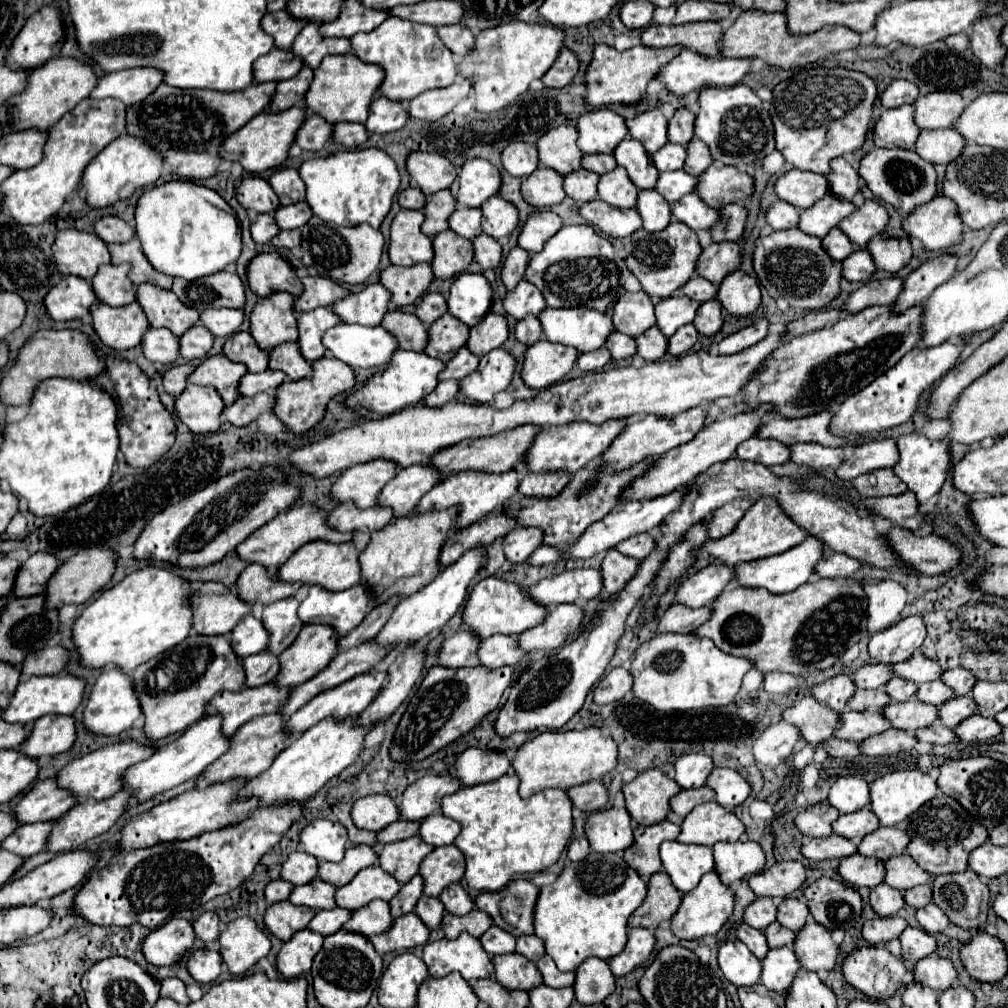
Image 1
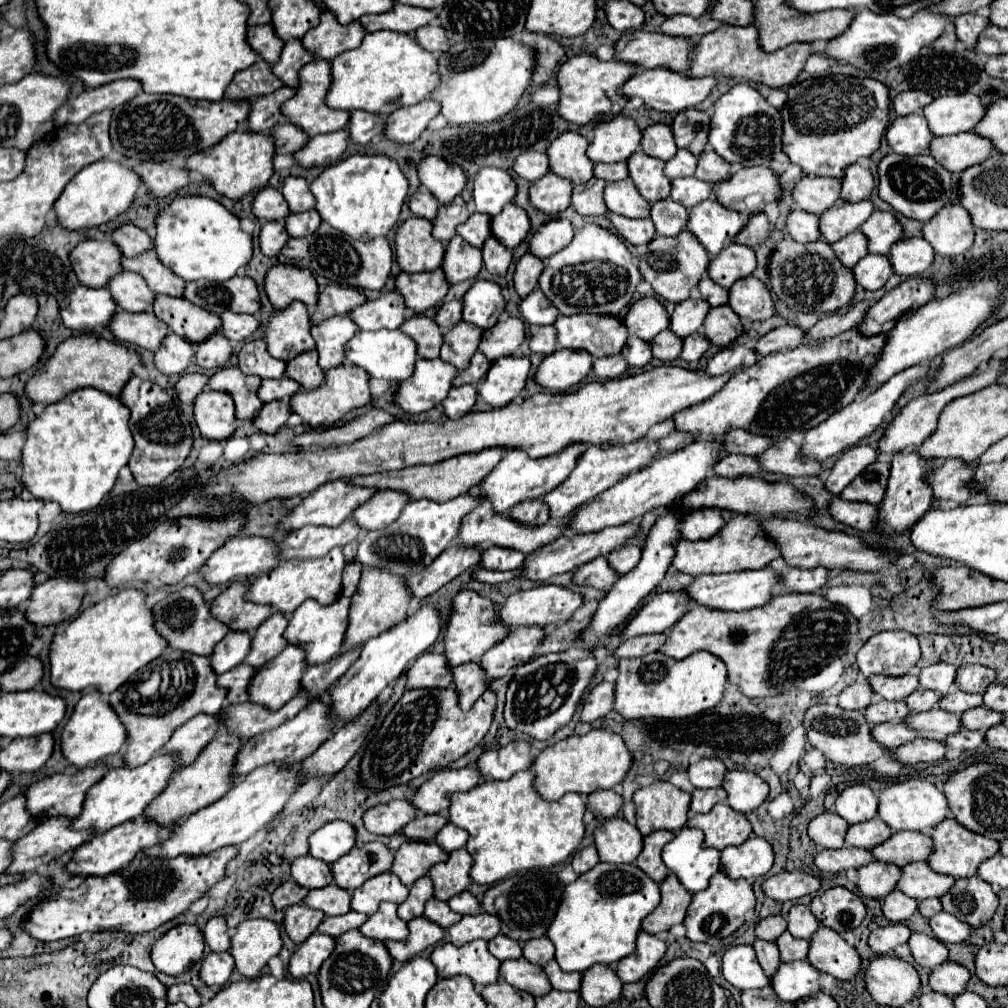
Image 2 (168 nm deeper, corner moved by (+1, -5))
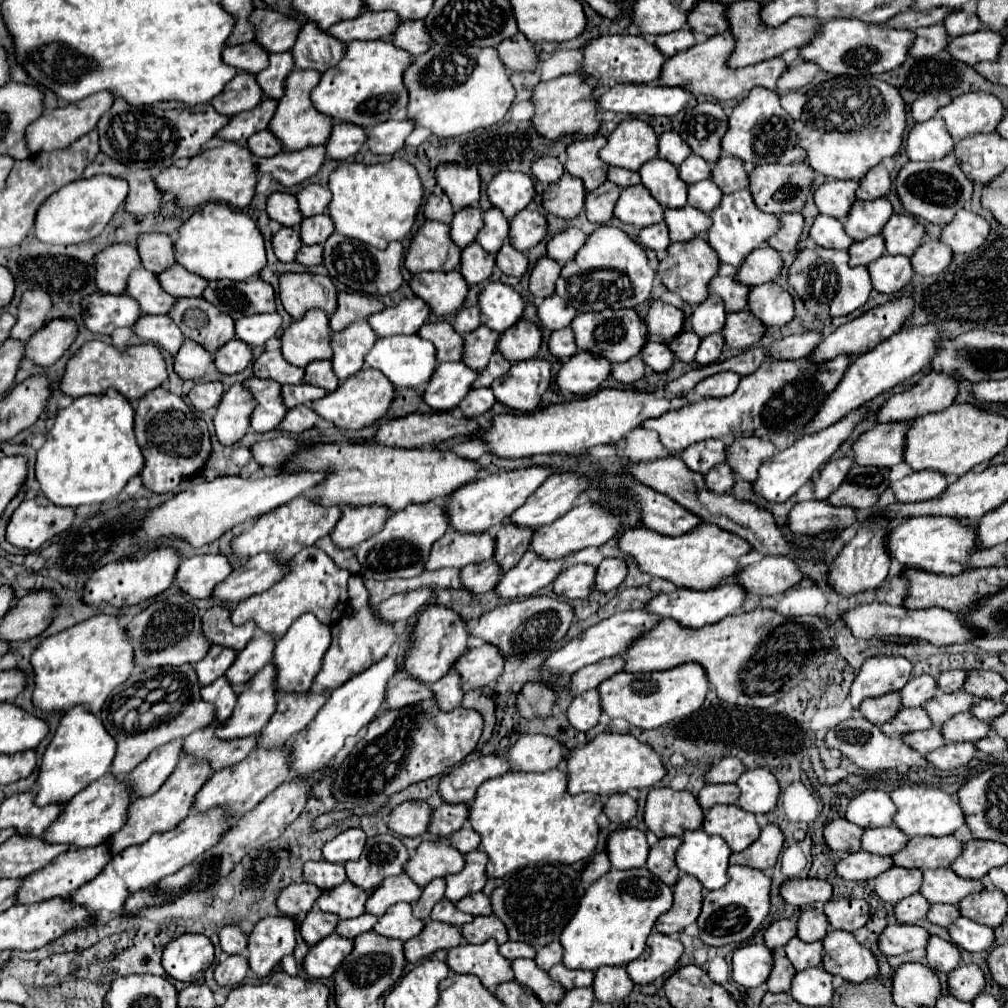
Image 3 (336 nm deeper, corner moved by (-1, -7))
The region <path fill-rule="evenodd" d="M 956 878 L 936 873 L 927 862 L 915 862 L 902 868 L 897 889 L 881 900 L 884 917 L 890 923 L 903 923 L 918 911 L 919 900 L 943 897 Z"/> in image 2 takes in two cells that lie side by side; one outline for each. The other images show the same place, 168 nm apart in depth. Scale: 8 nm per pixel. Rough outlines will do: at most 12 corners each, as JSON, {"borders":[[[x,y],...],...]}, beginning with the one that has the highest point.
{"borders":[[[927,862],[902,868],[899,891],[913,899],[943,897],[956,878]],[[897,888],[881,900],[888,922],[903,923],[918,911],[919,899]]]}

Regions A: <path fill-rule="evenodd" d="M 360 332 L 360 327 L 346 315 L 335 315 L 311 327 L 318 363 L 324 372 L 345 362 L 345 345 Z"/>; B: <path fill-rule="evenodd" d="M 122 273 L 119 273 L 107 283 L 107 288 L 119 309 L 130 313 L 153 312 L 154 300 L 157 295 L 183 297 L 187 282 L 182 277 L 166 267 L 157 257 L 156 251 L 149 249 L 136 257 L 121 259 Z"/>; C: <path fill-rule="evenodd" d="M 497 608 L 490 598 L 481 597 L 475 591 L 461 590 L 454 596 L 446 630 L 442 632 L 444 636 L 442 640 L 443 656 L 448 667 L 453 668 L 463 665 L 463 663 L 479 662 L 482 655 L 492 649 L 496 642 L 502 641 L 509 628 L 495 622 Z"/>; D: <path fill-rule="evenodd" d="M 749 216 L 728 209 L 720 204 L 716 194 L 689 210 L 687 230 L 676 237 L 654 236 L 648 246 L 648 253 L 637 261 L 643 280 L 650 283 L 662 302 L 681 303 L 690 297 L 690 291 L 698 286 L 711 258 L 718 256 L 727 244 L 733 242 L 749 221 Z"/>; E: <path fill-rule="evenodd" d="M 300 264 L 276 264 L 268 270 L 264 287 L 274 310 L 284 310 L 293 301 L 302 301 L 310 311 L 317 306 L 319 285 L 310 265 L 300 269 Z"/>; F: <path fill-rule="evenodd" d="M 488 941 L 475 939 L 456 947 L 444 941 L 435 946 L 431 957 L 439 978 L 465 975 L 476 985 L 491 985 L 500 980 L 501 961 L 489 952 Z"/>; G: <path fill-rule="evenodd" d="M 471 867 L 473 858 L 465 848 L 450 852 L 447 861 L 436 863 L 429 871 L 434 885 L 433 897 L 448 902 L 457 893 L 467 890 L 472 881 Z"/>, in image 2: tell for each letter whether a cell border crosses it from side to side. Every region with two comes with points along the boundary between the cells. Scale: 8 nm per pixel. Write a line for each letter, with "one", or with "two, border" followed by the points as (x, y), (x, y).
A: one
B: two, border (123, 270), (137, 272), (157, 294)
C: one
D: two, border (686, 230), (703, 246), (711, 257)
E: one
F: one
G: one

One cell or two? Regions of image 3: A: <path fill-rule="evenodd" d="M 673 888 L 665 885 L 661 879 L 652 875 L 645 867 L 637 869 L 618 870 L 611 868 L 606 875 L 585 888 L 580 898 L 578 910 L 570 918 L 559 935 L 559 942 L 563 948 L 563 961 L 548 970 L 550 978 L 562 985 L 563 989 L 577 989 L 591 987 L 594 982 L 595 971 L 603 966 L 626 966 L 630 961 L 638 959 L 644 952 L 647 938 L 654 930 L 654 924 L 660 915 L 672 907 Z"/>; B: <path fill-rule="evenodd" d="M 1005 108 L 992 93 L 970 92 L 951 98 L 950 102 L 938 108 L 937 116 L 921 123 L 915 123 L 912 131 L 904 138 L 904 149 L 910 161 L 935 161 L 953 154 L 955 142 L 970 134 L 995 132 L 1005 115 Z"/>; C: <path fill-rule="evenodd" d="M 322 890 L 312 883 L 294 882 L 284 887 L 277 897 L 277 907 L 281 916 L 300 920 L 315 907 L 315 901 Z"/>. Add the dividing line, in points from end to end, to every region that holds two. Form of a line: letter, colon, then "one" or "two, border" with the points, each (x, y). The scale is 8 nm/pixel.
A: two, border (560, 962), (568, 968), (586, 969), (594, 972)
B: two, border (937, 116), (942, 119), (947, 133), (954, 142)
C: one

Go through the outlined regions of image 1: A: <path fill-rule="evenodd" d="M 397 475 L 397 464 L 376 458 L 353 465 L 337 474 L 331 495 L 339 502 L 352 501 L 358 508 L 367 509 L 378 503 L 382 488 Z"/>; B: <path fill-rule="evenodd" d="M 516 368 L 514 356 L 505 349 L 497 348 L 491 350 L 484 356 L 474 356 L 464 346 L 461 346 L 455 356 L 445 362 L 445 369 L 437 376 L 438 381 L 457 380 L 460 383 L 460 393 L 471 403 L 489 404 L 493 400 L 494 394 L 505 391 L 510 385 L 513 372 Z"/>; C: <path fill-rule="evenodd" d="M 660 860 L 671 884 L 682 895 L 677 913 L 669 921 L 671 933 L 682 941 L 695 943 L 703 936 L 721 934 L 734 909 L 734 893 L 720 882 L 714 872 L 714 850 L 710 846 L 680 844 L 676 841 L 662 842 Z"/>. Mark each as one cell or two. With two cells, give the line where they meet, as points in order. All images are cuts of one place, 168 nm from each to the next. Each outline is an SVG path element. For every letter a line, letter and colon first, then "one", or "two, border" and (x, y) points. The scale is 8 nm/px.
A: one
B: two, border (480, 357), (474, 370), (458, 380)
C: two, border (713, 871), (708, 871), (697, 882), (695, 887), (682, 895)

